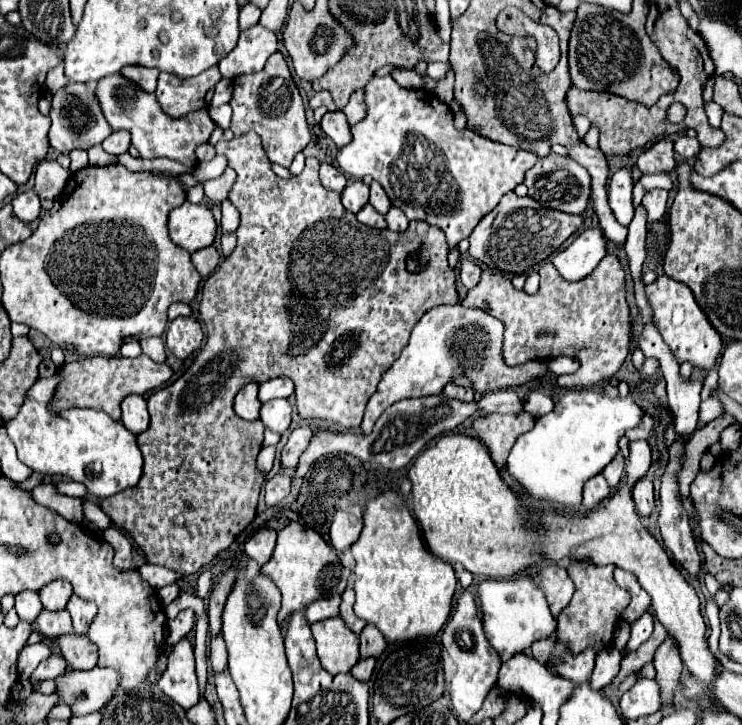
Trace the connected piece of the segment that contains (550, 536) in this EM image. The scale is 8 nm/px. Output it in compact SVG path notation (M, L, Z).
M449 433L449 435L443 435L433 447L429 447L429 449L425 449L423 453L419 453L419 457L411 463L411 467L409 467L409 481L411 481L411 497L413 497L413 513L415 513L415 519L421 523L421 529L423 529L423 537L425 537L425 541L427 541L427 547L429 547L429 551L433 553L433 555L437 555L437 557L441 557L441 559L445 559L445 561L449 561L449 563L461 563L467 571L471 571L471 573L477 573L477 575L485 575L485 577L491 577L491 579L495 579L495 577L511 577L511 575L515 575L515 573L521 573L523 569L527 569L527 567L531 567L533 563L539 563L539 559L551 559L551 561L559 561L559 559L563 559L563 557L571 557L571 559L591 559L593 563L597 563L597 565L607 565L607 563L611 563L611 565L617 565L617 567L621 567L621 569L627 569L627 571L633 571L635 573L635 577L639 579L639 585L651 595L651 609L655 611L655 617L657 617L657 621L667 629L667 633L669 633L669 637L673 637L675 639L675 643L677 643L677 647L679 647L679 651L681 651L681 661L683 661L683 665L687 667L687 671L689 671L689 675L693 677L693 679L697 679L697 681L701 681L701 685L705 685L705 687L713 687L713 683L717 681L717 675L721 675L721 661L713 655L713 651L709 649L709 643L707 643L707 637L705 637L705 619L703 619L703 615L701 615L701 603L699 603L699 597L697 597L697 593L695 593L695 589L693 589L693 585L681 575L681 571L673 565L673 561L669 559L669 555L665 553L665 549L657 543L657 539L641 525L641 521L639 521L639 515L635 513L635 505L633 505L633 499L631 499L631 485L635 485L645 473L647 473L647 469L649 469L649 465L651 465L651 449L649 449L649 445L647 445L647 441L631 441L631 445L629 445L629 449L631 449L631 455L629 455L629 465L627 465L627 483L625 485L621 485L615 493L613 493L613 497L611 499L607 499L607 501L603 501L595 511L591 511L587 517L569 517L569 515L561 515L561 513L557 513L557 515L551 515L551 513L543 513L543 515L539 515L537 511L527 511L525 507L521 507L519 505L519 501L517 501L517 497L513 495L513 491L503 483L503 479L501 479L501 475L499 475L499 471L497 471L497 467L493 465L493 461L491 461L491 457L489 457L489 453L487 453L487 449L477 441L477 439L473 439L473 437L467 437L467 435L459 435L459 433Z

